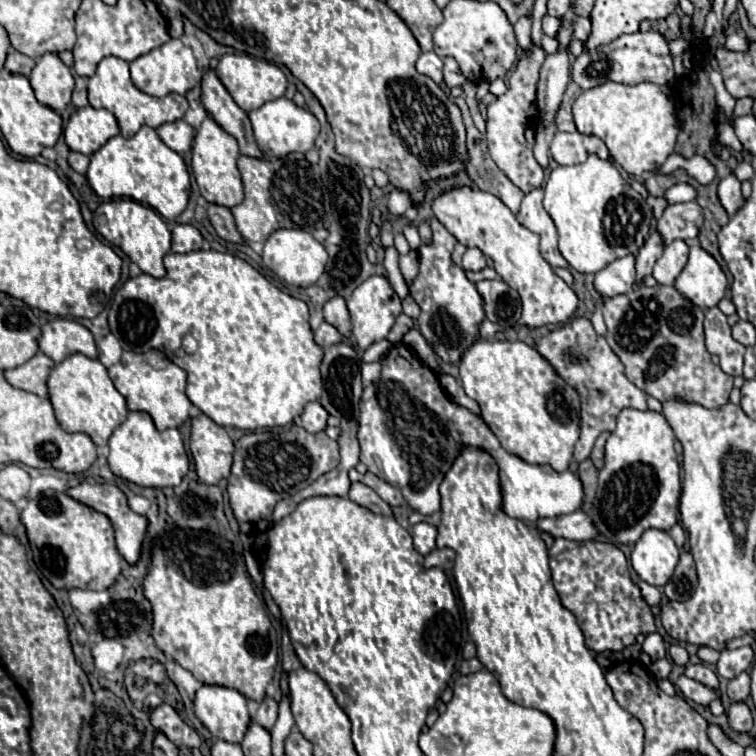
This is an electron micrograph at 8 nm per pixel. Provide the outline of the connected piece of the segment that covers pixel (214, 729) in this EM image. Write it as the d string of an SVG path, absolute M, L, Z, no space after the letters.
M201 686L193 700L197 718L209 732L225 742L239 744L251 724L251 714L243 694L223 686Z

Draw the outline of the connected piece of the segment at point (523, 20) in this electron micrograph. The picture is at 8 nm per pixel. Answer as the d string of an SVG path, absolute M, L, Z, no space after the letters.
M521 16L517 20L515 38L521 48L529 48L529 44L531 44L531 16Z

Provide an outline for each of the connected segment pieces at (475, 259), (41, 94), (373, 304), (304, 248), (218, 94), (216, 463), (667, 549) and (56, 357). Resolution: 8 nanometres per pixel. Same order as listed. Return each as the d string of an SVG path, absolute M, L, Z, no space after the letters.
M467 248L467 252L463 254L463 268L465 270L473 270L473 272L479 272L487 266L485 262L485 256L479 248Z
M47 52L45 56L41 56L29 80L41 104L61 112L71 102L75 78L71 74L71 68L65 66L57 54Z
M371 276L369 280L365 280L355 288L355 292L351 294L349 302L347 302L351 320L353 320L353 336L355 342L359 344L359 348L369 348L373 342L379 342L383 338L387 338L397 314L401 314L401 298L393 292L391 284L387 282L387 278L383 276Z
M277 230L273 232L263 248L263 264L273 270L279 278L283 278L287 284L293 286L311 286L319 280L319 276L325 272L327 264L327 250L321 242L317 242L309 232L305 230Z
M211 68L203 70L201 104L211 114L211 118L239 142L241 154L253 156L253 158L263 156L253 138L253 130L247 114L235 104L235 100L231 98L231 94L227 92L227 88L221 84L215 70Z
M205 414L191 418L189 446L201 482L219 484L229 476L233 460L233 440L223 426L215 424Z
M649 528L635 542L631 564L641 580L653 586L663 586L671 578L679 562L679 548L673 538L657 528Z
M57 318L43 326L39 350L47 354L55 364L63 362L71 354L97 358L97 346L93 334L83 324L67 318Z

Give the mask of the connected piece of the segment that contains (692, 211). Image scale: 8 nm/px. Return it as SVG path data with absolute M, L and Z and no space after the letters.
M695 202L671 204L657 220L657 230L661 232L665 244L677 238L683 238L683 240L697 238L701 226L703 226L703 210Z

